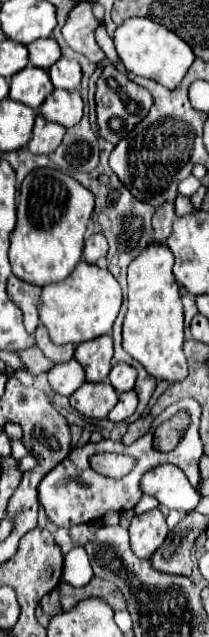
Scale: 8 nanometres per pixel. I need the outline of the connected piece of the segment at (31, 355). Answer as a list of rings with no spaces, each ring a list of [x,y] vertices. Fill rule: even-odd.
[[[31,346],[31,350],[27,350],[27,352],[23,350],[19,356],[21,356],[21,360],[27,364],[27,370],[33,372],[33,374],[47,372],[54,366],[54,363],[47,360],[37,346]]]

